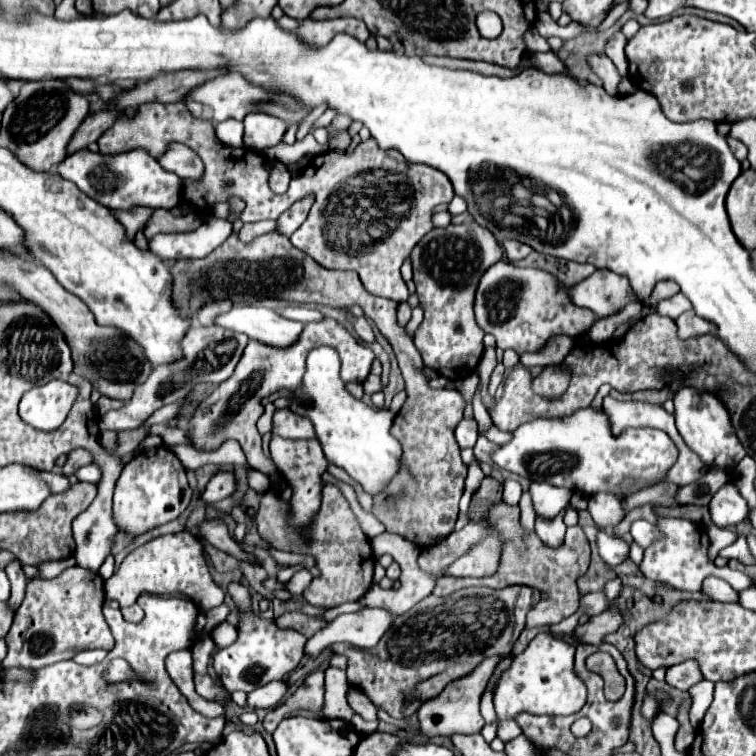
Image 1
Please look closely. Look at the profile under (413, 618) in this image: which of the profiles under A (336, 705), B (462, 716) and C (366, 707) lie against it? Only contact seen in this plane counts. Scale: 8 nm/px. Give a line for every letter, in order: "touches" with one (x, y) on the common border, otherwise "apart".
A: touches (347, 678)
B: touches (461, 676)
C: touches (365, 695)

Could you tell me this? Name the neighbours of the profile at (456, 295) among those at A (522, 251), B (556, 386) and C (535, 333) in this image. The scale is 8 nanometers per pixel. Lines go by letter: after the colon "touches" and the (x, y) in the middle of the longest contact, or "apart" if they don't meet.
A: touches (502, 248)
B: apart
C: touches (475, 297)

